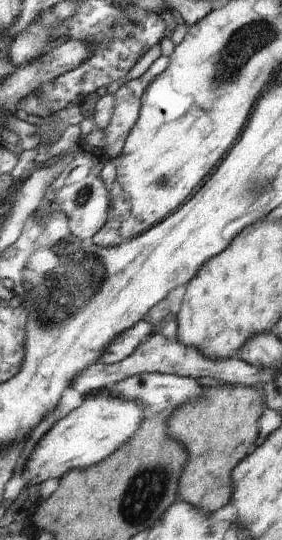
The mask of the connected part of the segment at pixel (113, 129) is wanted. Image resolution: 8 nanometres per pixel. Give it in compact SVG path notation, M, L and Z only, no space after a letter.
M162 54L162 58L155 60L142 76L126 82L115 93L114 112L110 124L103 130L106 138L102 149L109 160L116 161L122 154L127 138L141 115L143 96L152 81L169 69L170 63L171 58Z

